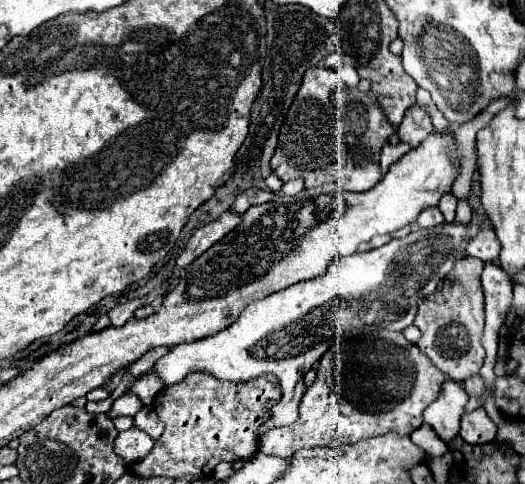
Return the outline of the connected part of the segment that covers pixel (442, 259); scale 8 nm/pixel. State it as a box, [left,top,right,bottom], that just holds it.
[150,221,470,435]

